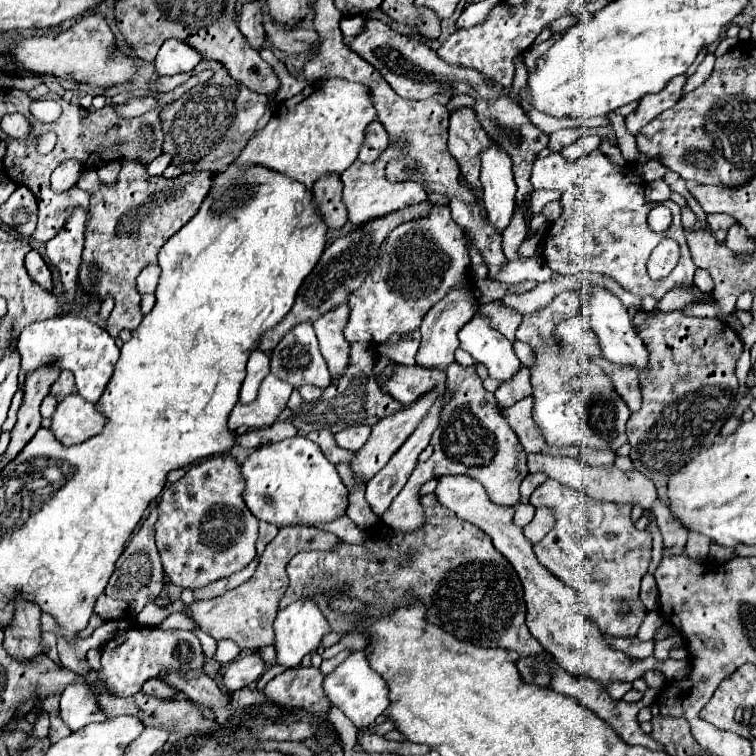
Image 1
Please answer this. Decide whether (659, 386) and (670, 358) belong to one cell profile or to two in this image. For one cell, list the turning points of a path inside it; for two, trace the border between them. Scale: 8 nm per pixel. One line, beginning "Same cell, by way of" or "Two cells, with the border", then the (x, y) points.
Same cell, by way of (666, 372)

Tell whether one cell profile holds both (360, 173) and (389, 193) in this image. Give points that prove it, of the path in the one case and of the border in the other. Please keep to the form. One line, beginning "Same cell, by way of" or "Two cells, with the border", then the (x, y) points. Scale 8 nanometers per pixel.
Same cell, by way of (372, 189)

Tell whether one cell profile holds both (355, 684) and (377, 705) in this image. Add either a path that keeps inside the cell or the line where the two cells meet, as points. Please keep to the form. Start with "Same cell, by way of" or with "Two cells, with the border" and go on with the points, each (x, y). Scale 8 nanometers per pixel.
Same cell, by way of (357, 684), (363, 702)

